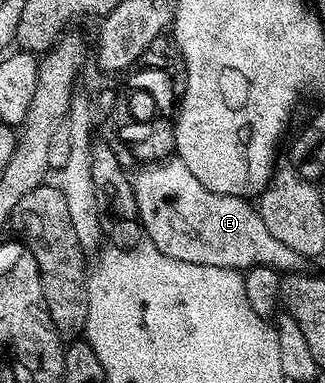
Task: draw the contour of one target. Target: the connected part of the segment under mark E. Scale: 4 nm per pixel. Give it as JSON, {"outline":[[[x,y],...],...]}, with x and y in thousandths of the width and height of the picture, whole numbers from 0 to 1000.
{"outline":[[[542,410],[437,433],[437,446],[406,460],[412,520],[422,527],[422,559],[431,590],[446,598],[455,632],[489,650],[514,671],[538,671],[538,681],[588,681],[600,692],[662,692],[665,697],[714,697],[763,702],[769,697],[840,697],[868,713],[914,713],[945,687],[942,668],[908,661],[908,650],[883,650],[871,629],[846,629],[834,619],[822,587],[809,587],[809,567],[788,538],[778,540],[763,517],[735,509],[649,504],[588,441]]]}

